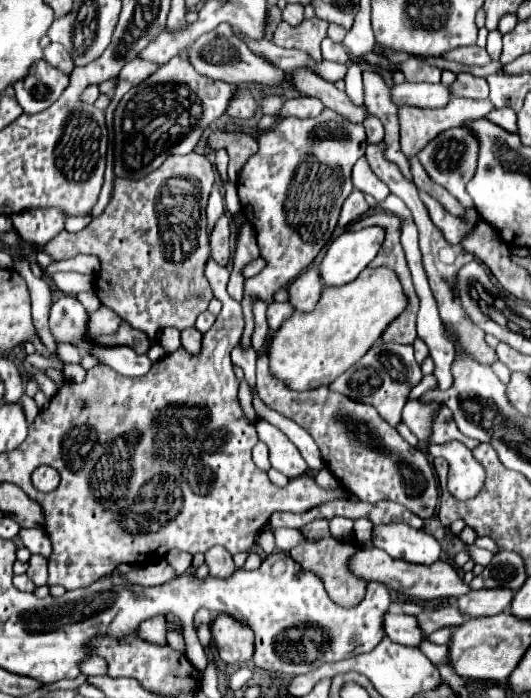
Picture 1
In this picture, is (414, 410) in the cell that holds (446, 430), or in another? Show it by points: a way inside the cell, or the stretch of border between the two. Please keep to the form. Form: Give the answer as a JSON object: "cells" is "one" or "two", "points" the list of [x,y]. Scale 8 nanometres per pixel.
{"cells":"two","points":[[430,444],[430,434],[433,434],[434,416],[438,415],[439,409],[443,405]]}

